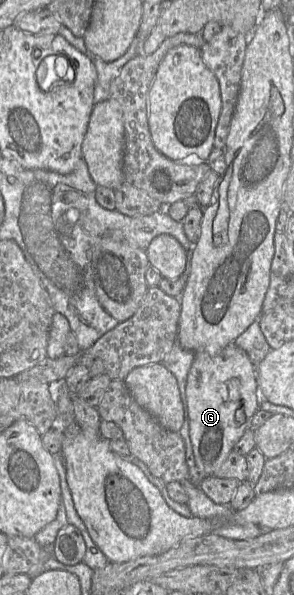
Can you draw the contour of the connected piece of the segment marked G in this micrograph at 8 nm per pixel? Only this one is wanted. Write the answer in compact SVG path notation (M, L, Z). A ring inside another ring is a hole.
M234 342L220 353L211 356L196 352L185 386L188 406L189 436L197 467L206 476L212 476L221 467L234 445L251 427L251 420L259 410L260 394L257 388L256 367L248 354ZM232 378L240 380L239 399L231 400L228 383Z

